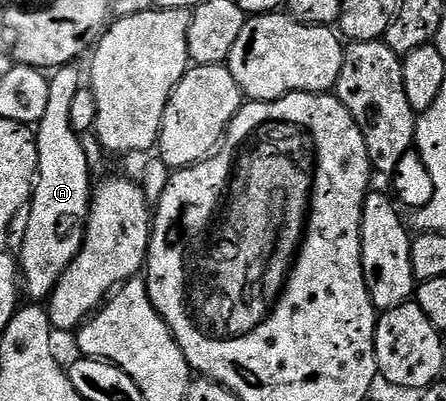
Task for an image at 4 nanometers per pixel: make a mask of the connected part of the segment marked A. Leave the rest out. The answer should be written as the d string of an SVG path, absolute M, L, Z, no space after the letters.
M74 66L53 69L49 77L48 106L44 110L44 118L40 118L36 126L38 174L25 213L26 229L22 232L22 249L16 252L25 295L27 292L29 299L34 302L49 301L60 278L76 254L80 254L86 220L90 217L90 160L82 145L83 137L72 126L72 101L76 99L76 90L84 86L83 73L81 76L76 69Z

